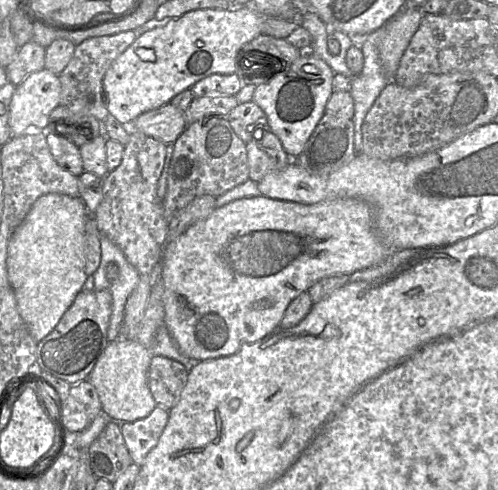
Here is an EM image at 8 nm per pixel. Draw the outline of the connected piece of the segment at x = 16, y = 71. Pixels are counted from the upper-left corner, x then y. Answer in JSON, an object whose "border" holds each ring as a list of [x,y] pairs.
{"border":[[[30,40],[18,48],[14,59],[5,68],[8,81],[21,83],[29,74],[45,68],[46,48]]]}

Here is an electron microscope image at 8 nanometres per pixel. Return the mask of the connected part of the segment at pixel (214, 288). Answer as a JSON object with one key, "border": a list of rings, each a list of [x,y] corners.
{"border":[[[263,195],[236,199],[216,207],[207,218],[166,243],[161,260],[164,324],[181,353],[190,359],[229,356],[277,329],[292,300],[320,279],[374,266],[390,253],[375,235],[373,209],[363,200],[332,198],[303,204]]]}

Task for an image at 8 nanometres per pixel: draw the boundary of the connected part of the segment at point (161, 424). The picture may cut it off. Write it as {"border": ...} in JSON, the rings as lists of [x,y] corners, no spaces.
{"border":[[[157,405],[147,417],[134,422],[121,423],[122,435],[134,463],[138,464],[139,466],[144,463],[150,450],[158,443],[168,419],[169,409]]]}

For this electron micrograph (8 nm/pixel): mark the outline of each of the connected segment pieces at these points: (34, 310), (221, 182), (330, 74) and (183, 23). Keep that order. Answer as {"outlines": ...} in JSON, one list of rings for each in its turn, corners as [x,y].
{"outlines":[[[[59,193],[40,196],[21,224],[13,232],[7,249],[6,269],[8,281],[14,291],[17,308],[32,338],[38,343],[56,327],[65,311],[83,290],[85,273],[84,236],[88,209],[78,197]]],[[[211,116],[187,125],[174,143],[163,200],[165,217],[171,219],[196,197],[212,195],[217,198],[248,179],[246,143],[234,132],[226,116]]],[[[303,51],[288,69],[276,73],[267,83],[256,86],[252,101],[266,114],[269,130],[281,141],[286,153],[296,158],[325,113],[333,92],[334,72],[322,59]]],[[[252,5],[237,7],[232,10],[224,9],[197,9],[183,14],[181,17],[168,19],[160,25],[146,31],[138,33],[134,42],[122,52],[109,66],[103,78],[103,90],[106,100],[106,107],[111,115],[113,115],[120,123],[131,125],[132,121],[140,114],[157,109],[165,104],[170,103],[171,99],[186,89],[191,87],[198,81],[212,74],[229,75],[236,73],[238,70],[238,59],[240,60],[241,47],[261,34],[262,14],[260,14]]]]}

